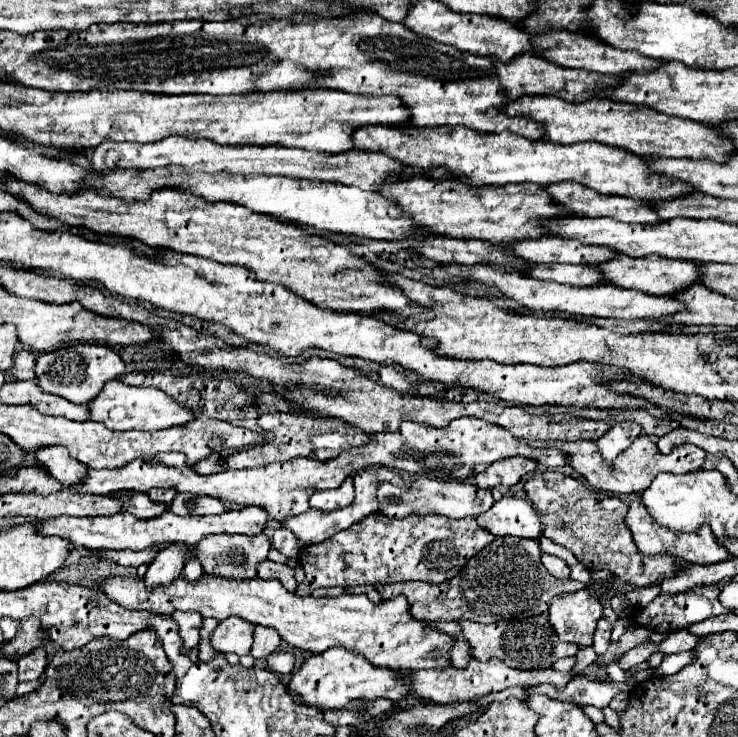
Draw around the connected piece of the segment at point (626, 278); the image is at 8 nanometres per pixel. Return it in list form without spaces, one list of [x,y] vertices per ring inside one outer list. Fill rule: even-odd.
[[[620,253],[616,261],[608,261],[608,265],[596,265],[596,267],[600,269],[600,273],[604,273],[604,277],[608,277],[610,285],[616,285],[622,289],[636,289],[636,291],[652,293],[652,295],[670,295],[698,281],[698,265],[694,261],[664,259],[660,255],[628,257]]]

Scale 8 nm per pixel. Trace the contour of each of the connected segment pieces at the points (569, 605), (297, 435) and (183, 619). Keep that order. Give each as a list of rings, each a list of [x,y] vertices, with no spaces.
[[[588,589],[554,597],[548,615],[560,641],[574,643],[580,649],[592,645],[592,635],[600,617],[602,603]]]
[[[266,413],[260,415],[258,425],[264,427],[264,431],[272,431],[274,439],[270,445],[260,445],[260,447],[248,447],[242,449],[234,455],[228,457],[228,467],[230,469],[240,469],[240,467],[256,467],[256,465],[268,465],[268,463],[284,463],[296,457],[312,457],[312,459],[332,459],[338,453],[358,447],[370,441],[372,435],[360,433],[358,429],[352,429],[344,425],[342,421],[332,421],[332,419],[316,419],[308,415],[296,415],[296,413]]]
[[[176,611],[172,613],[172,621],[178,623],[180,627],[180,637],[184,641],[186,649],[192,649],[198,645],[200,635],[198,629],[202,625],[202,615],[200,613],[184,613],[184,611]]]

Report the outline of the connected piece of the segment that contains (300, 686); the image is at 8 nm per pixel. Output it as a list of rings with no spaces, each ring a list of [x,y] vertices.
[[[328,649],[324,653],[308,657],[296,673],[292,673],[288,681],[288,691],[298,695],[304,705],[326,711],[326,709],[340,709],[346,707],[350,701],[356,699],[390,699],[400,701],[408,695],[408,687],[402,679],[398,679],[398,673],[384,667],[370,665],[362,655],[344,651],[344,649]]]

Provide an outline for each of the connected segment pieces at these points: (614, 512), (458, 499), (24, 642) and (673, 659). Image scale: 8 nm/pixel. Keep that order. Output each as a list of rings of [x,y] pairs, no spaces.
[[[556,471],[540,473],[528,479],[524,493],[540,515],[540,521],[544,525],[542,535],[570,549],[588,571],[610,571],[632,587],[650,587],[678,573],[680,567],[674,557],[644,555],[636,549],[632,531],[628,529],[628,525],[624,525],[624,517],[628,513],[626,501],[614,495],[606,495],[604,491],[590,489],[578,479]]]
[[[418,475],[408,487],[388,485],[388,481],[382,481],[378,485],[378,503],[380,503],[378,511],[390,519],[402,519],[410,513],[416,515],[436,513],[450,519],[462,519],[462,517],[476,517],[488,511],[494,505],[494,499],[490,489],[480,489],[478,485],[470,485],[462,481],[438,481],[438,479],[428,479],[424,475]]]
[[[30,617],[30,619],[26,619],[26,621],[20,623],[16,637],[14,637],[12,641],[4,643],[4,645],[2,645],[2,651],[4,651],[4,655],[8,655],[8,657],[12,657],[14,653],[16,653],[16,655],[22,655],[22,653],[26,655],[26,653],[30,653],[32,649],[36,649],[42,639],[44,639],[44,629],[42,629],[40,621],[34,619],[34,617]]]
[[[674,653],[674,655],[664,655],[662,663],[658,665],[658,675],[674,675],[678,673],[684,665],[688,665],[692,661],[692,653]]]

